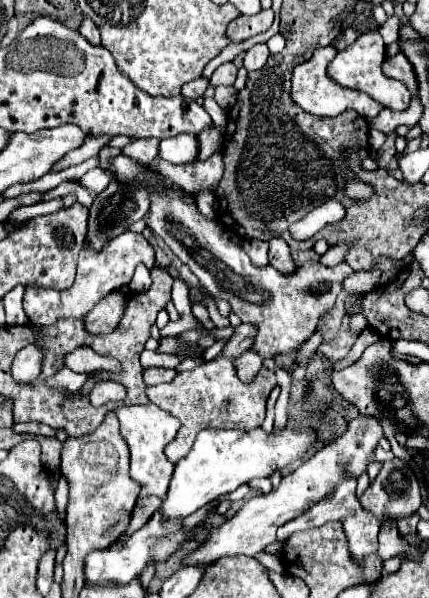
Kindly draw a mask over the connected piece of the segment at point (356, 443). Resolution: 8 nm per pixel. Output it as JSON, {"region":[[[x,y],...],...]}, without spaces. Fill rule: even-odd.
{"region":[[[358,415],[348,423],[348,431],[334,443],[324,445],[320,451],[316,451],[308,461],[304,461],[294,473],[282,477],[276,491],[270,491],[268,495],[252,497],[242,505],[240,511],[236,511],[234,517],[226,519],[222,525],[214,527],[208,535],[208,539],[192,553],[188,553],[182,559],[182,565],[208,565],[224,555],[254,555],[258,551],[264,551],[268,543],[276,539],[276,529],[302,515],[308,507],[318,503],[328,491],[332,491],[340,481],[346,481],[350,477],[358,477],[362,471],[366,471],[370,457],[374,449],[378,447],[382,433],[382,425],[374,417],[362,417]]]}

